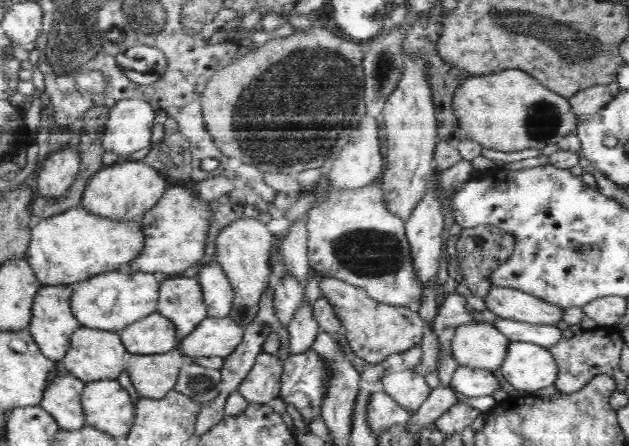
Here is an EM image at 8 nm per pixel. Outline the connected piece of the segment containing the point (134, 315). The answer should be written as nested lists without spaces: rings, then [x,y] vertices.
[[[123,265],[78,282],[69,301],[75,319],[81,326],[118,332],[130,323],[157,312],[160,283],[153,274]]]

